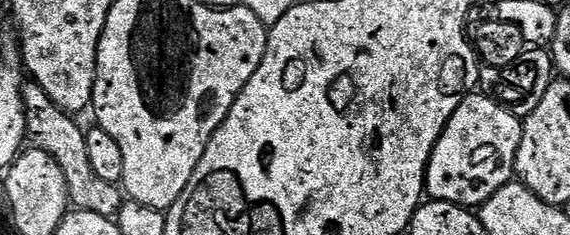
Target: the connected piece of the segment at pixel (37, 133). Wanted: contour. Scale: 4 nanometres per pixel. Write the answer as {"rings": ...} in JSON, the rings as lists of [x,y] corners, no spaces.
{"rings":[[[33,81],[27,82],[22,89],[22,100],[26,106],[26,134],[35,148],[42,150],[60,165],[67,183],[67,197],[79,211],[100,213],[100,217],[114,219],[124,202],[124,191],[117,183],[109,183],[96,174],[88,161],[88,148],[85,147],[86,131],[78,128],[73,114],[55,107],[52,97],[40,89]]]}

